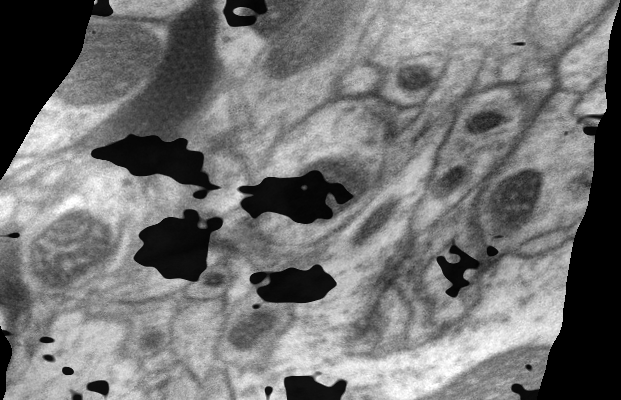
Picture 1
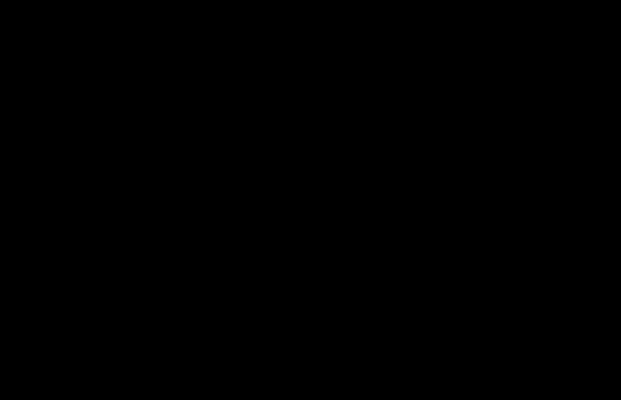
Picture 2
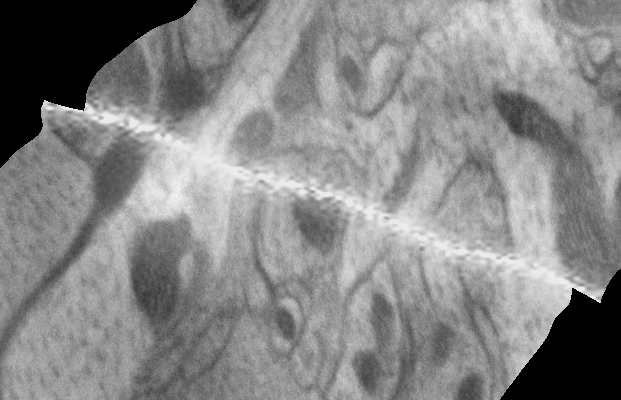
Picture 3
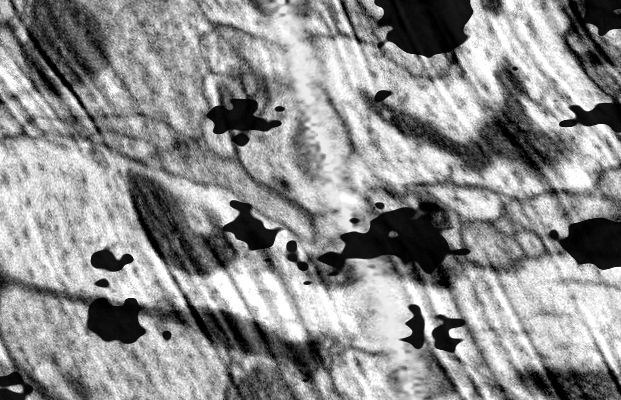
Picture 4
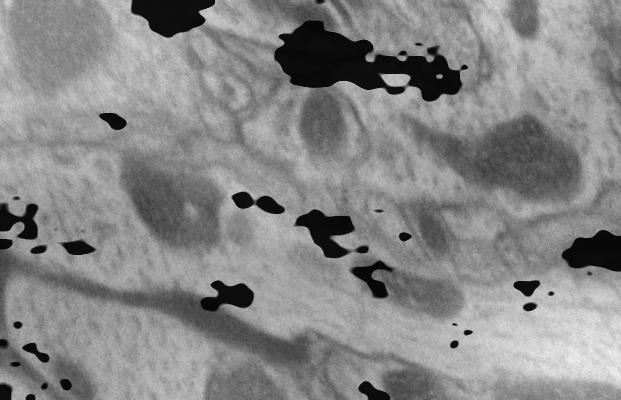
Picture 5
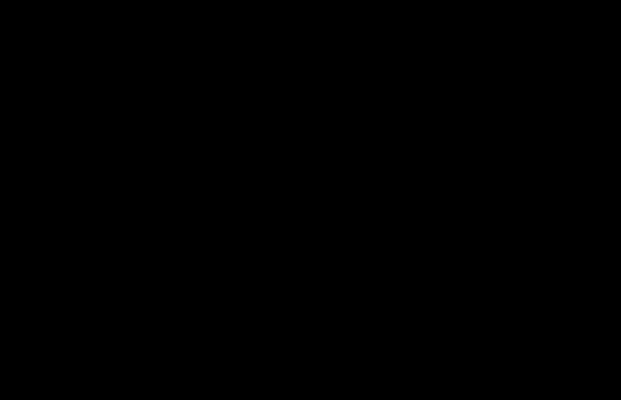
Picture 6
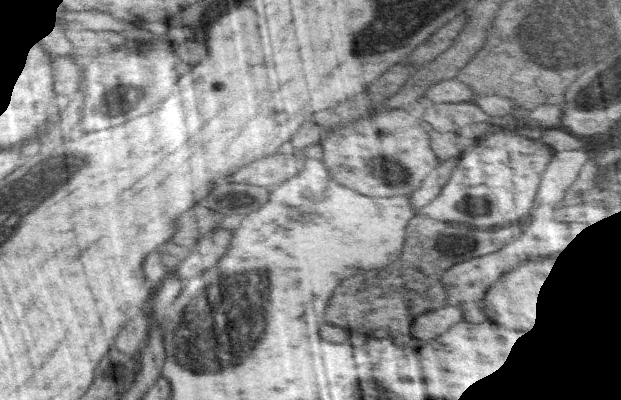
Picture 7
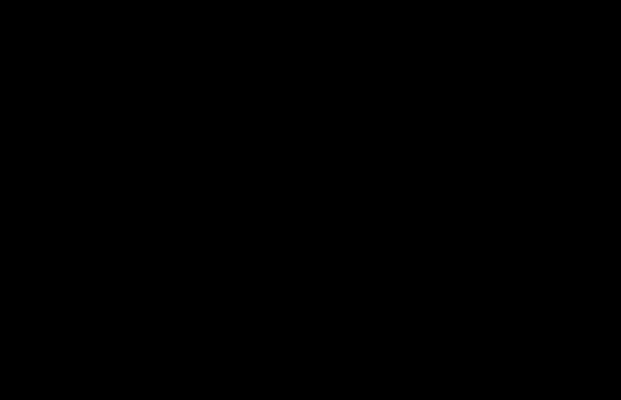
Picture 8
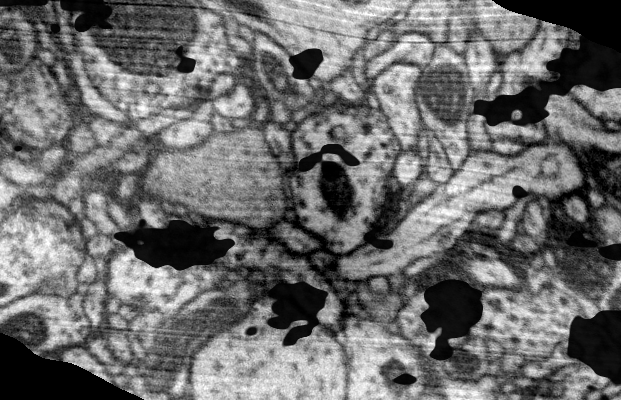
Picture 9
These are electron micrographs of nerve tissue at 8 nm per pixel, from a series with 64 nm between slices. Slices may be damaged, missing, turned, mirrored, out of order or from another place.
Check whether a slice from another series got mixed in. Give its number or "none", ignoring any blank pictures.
9

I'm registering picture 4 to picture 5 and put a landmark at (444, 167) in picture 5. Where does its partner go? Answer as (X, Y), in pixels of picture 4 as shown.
(431, 149)

